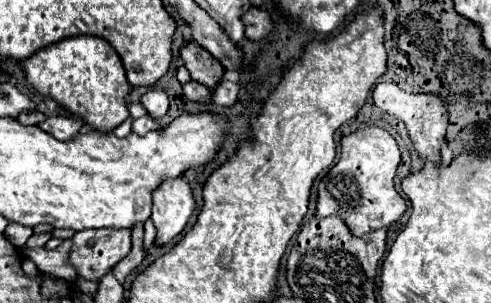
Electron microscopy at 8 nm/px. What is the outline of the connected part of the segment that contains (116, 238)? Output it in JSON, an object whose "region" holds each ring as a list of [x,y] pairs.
{"region":[[[84,229],[78,231],[72,239],[68,263],[72,263],[76,277],[88,279],[88,281],[100,281],[122,257],[126,257],[132,249],[130,231],[118,231],[118,229]]]}

